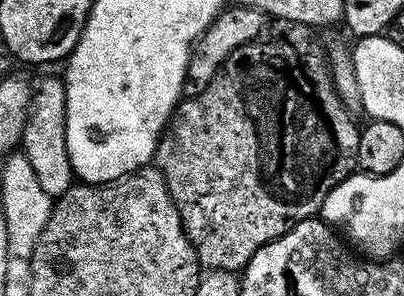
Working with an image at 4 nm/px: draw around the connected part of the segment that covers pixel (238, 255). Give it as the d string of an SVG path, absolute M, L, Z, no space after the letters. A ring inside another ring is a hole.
M273 21L266 36L233 52L226 60L226 64L222 64L222 68L218 68L214 80L210 80L210 84L206 84L206 88L202 88L202 92L185 97L173 110L172 117L164 127L164 133L160 135L160 142L156 145L154 165L162 172L162 176L166 180L166 188L178 208L178 216L182 220L186 236L194 248L201 267L208 270L243 271L250 256L254 256L254 252L258 252L258 248L278 240L302 220L319 215L324 209L324 201L330 191L339 182L350 177L357 169L358 136L361 127L358 122L356 126L356 122L352 118L355 118L353 111L344 105L334 88L329 59L320 51L313 27L303 26L297 22ZM300 38L304 38L304 46L308 46L308 50L300 50Z

